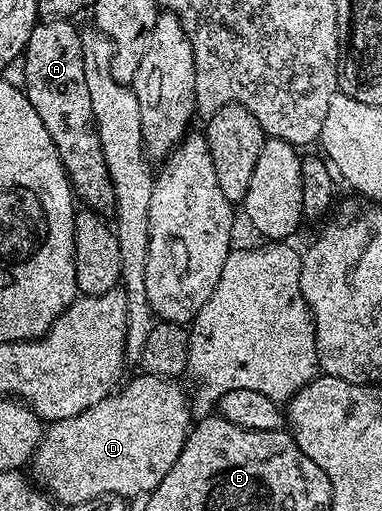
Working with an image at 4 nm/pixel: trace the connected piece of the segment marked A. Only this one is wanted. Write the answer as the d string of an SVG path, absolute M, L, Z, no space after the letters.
M50 17L48 20L38 21L37 27L25 45L24 60L27 68L27 80L24 91L31 100L31 108L39 112L39 120L43 120L43 128L51 132L51 140L61 157L61 163L69 176L73 193L81 198L86 207L98 212L112 211L114 209L114 192L111 176L107 172L107 160L103 156L101 141L97 135L97 125L93 123L93 109L91 96L87 96L87 76L83 76L83 44L81 43L81 30L73 27L72 21L65 18Z

